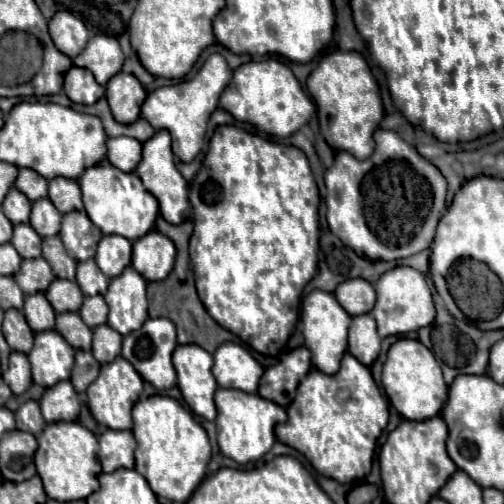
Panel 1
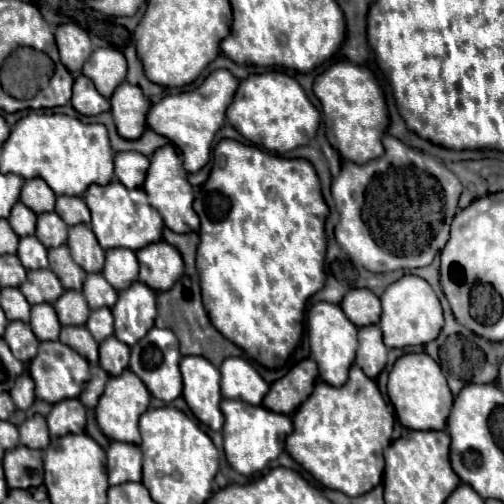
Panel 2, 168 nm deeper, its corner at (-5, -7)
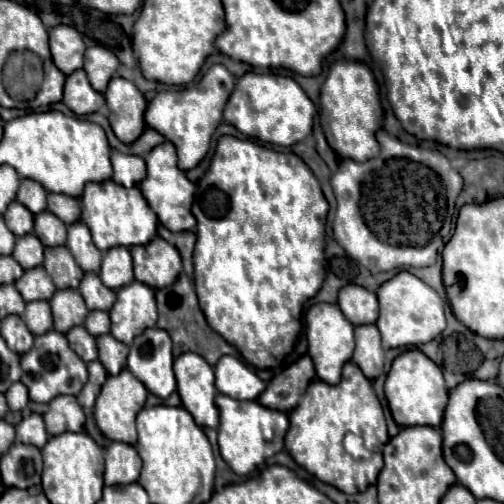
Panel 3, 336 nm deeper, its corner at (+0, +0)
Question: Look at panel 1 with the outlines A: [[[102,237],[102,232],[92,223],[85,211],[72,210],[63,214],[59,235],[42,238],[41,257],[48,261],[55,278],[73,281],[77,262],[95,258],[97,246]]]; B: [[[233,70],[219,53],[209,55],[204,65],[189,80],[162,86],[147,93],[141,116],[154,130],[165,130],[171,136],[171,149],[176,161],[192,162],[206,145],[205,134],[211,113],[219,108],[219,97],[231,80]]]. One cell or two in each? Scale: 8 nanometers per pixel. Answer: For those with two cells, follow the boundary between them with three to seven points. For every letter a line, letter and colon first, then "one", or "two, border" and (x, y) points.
A: two, border (59, 235), (66, 251), (77, 261)
B: one

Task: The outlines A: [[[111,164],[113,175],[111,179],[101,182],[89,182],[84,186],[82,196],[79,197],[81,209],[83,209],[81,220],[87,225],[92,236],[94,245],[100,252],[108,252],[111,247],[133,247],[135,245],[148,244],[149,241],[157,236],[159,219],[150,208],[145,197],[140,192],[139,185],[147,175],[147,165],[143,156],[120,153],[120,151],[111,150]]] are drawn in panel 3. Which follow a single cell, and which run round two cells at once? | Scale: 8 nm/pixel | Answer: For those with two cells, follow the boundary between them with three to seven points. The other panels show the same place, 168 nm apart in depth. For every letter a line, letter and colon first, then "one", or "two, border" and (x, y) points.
A: two, border (111, 179), (125, 187), (138, 186)

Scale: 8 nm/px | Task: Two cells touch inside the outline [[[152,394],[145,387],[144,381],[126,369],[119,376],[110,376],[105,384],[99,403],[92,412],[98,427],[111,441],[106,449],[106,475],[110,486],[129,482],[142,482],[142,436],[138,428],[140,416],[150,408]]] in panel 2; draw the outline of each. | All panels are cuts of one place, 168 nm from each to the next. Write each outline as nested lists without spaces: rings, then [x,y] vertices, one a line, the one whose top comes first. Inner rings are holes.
[[[126,369],[119,376],[110,376],[99,403],[92,412],[96,416],[98,427],[110,441],[140,445],[142,436],[138,422],[140,416],[144,415],[144,412],[150,408],[151,399],[152,394],[145,387],[144,381],[135,376],[129,369]]]
[[[111,441],[106,449],[106,475],[110,486],[142,482],[140,445]]]

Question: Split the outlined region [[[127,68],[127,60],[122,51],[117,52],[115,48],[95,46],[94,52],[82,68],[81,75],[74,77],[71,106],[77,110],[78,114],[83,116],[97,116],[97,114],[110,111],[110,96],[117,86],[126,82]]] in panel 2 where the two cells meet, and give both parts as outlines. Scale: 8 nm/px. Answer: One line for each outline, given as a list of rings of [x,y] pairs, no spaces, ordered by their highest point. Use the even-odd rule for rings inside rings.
[[[97,45],[91,57],[86,60],[82,73],[93,81],[101,96],[110,99],[117,86],[126,82],[127,68],[127,60],[122,51]]]
[[[83,73],[74,77],[70,104],[78,114],[83,116],[97,116],[97,114],[110,111],[110,99],[101,96],[95,89],[93,81]]]

